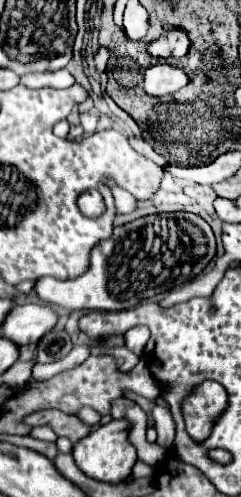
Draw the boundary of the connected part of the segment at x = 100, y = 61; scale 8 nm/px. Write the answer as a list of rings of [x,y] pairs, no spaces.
[[[100,47],[95,55],[95,73],[103,73],[105,67],[107,67],[108,60],[110,58],[110,52],[106,47]]]

